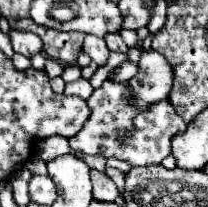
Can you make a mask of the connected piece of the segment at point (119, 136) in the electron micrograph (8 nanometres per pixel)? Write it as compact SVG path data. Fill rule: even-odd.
M106 79L102 87L98 87L86 103L92 115L86 121L86 125L70 139L70 147L74 153L116 157L130 165L154 165L162 163L162 159L170 155L172 135L178 135L186 129L186 123L174 111L170 99L162 99L150 105L148 109L136 107L128 81L118 83Z

